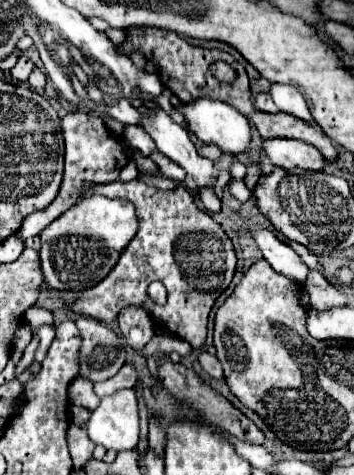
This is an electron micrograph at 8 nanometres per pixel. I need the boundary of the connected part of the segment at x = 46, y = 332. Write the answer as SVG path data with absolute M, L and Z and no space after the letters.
M39 326L35 332L37 332L39 338L41 338L41 344L39 344L39 350L37 350L37 354L35 354L35 360L43 360L45 354L47 354L47 348L51 346L51 342L53 342L53 338L55 338L55 328L51 328L51 326Z

